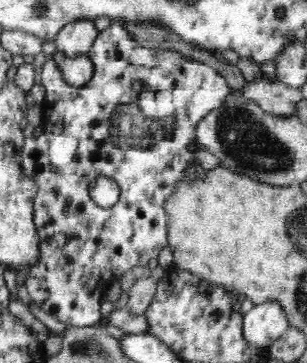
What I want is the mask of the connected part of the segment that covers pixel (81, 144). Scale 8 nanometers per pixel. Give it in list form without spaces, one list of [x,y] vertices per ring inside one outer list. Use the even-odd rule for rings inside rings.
[[[112,21],[106,29],[97,32],[95,41],[92,43],[87,55],[93,64],[93,75],[80,88],[70,86],[70,84],[64,82],[64,78],[62,78],[62,74],[60,74],[60,71],[53,63],[51,56],[44,63],[41,71],[41,84],[45,88],[45,98],[41,104],[44,131],[41,136],[26,137],[24,139],[20,156],[20,164],[23,171],[38,186],[33,209],[35,226],[38,229],[38,235],[40,235],[40,256],[38,256],[40,257],[40,264],[30,268],[24,284],[31,300],[36,302],[46,314],[51,314],[69,327],[93,326],[104,321],[104,315],[107,310],[104,294],[106,294],[108,286],[112,282],[118,281],[126,271],[140,265],[146,265],[148,260],[152,260],[152,258],[158,258],[160,251],[165,246],[168,246],[169,216],[168,211],[166,211],[166,204],[170,200],[174,200],[178,184],[182,182],[186,168],[194,166],[194,168],[204,168],[205,171],[213,171],[221,167],[220,159],[214,153],[208,151],[202,143],[198,142],[198,124],[201,124],[202,120],[205,120],[210,112],[226,104],[226,100],[229,96],[232,96],[232,89],[229,87],[228,81],[220,74],[218,69],[196,59],[191,59],[188,55],[184,55],[184,53],[176,51],[176,49],[158,50],[146,48],[140,45],[128,32],[128,29],[117,21]],[[100,176],[111,178],[119,186],[120,196],[108,208],[98,205],[92,199],[92,195],[90,195],[90,184],[96,178],[100,178]]]

